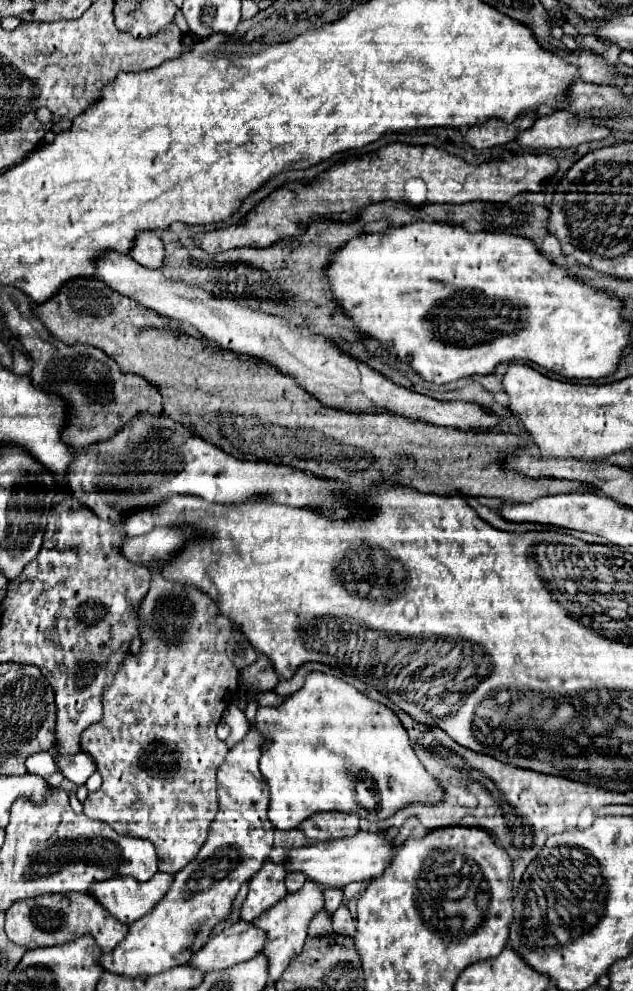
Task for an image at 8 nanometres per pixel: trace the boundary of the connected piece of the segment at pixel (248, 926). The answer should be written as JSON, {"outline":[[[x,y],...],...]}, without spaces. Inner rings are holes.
{"outline":[[[237,921],[231,927],[225,927],[219,935],[211,937],[199,951],[193,953],[189,965],[209,973],[211,969],[227,969],[237,963],[249,961],[255,957],[265,943],[265,933],[253,923]]]}

